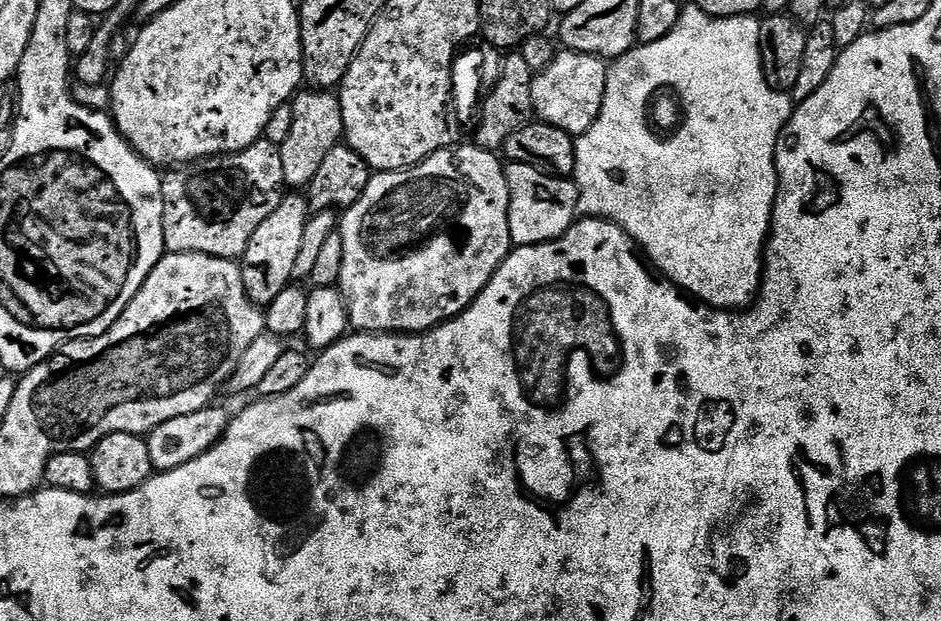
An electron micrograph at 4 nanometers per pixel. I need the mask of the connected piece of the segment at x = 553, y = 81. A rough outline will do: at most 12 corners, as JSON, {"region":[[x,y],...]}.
{"region":[[557,51],[532,78],[536,116],[586,134],[606,98],[609,65]]}

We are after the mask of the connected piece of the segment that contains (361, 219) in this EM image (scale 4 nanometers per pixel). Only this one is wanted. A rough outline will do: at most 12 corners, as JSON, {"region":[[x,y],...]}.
{"region":[[501,157],[375,173],[343,213],[357,333],[419,334],[514,245]]}

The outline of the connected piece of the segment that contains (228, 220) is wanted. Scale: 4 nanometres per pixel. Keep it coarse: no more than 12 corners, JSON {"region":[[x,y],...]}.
{"region":[[263,138],[162,176],[165,249],[239,261],[285,195]]}

